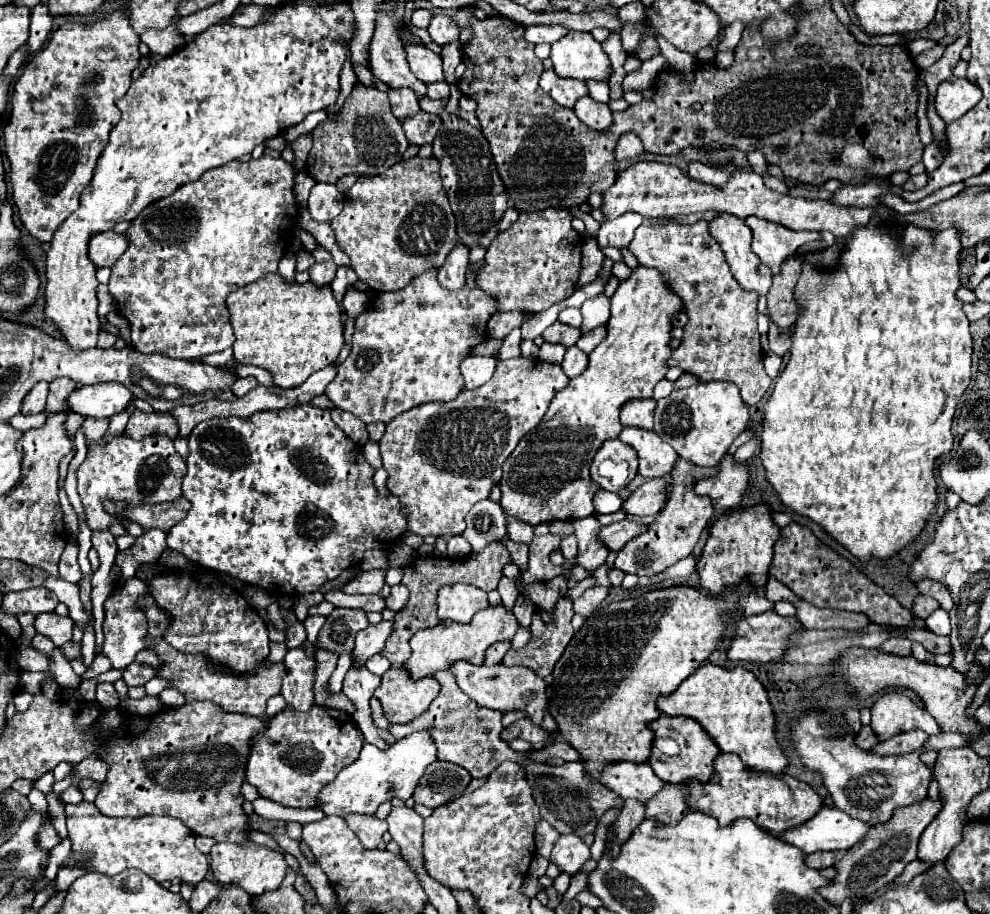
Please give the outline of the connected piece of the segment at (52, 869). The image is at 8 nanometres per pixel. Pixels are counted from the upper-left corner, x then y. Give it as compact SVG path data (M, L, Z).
M64 838L64 842L60 842L54 850L50 850L50 860L48 860L48 866L46 866L46 872L44 872L44 876L50 882L56 878L58 870L62 868L62 862L70 856L70 846L72 846L70 838Z

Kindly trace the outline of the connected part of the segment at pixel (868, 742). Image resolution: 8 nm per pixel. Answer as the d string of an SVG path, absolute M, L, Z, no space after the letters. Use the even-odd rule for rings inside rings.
M862 726L862 730L860 730L858 736L856 736L856 744L858 744L860 748L872 748L872 746L876 746L876 744L880 744L880 742L882 742L882 738L880 738L878 734L874 734L870 726Z

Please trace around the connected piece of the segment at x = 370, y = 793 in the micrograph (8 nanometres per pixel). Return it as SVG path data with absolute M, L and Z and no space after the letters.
M428 730L412 732L406 738L390 744L386 750L366 742L358 760L340 770L336 780L330 782L324 792L320 792L320 808L324 814L336 814L344 818L348 814L374 814L382 802L390 802L392 798L408 800L424 770L436 760L436 744Z

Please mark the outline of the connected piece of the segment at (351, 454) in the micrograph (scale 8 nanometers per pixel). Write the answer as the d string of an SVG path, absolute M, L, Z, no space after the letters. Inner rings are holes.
M304 404L304 406L294 406L294 408L288 408L288 410L256 412L256 414L252 414L252 418L236 418L236 416L210 418L210 420L200 422L200 426L196 426L196 430L192 430L192 434L188 438L188 446L190 446L190 454L188 454L188 460L186 460L188 472L182 480L182 496L186 500L190 500L192 508L182 522L178 522L176 526L170 528L170 532L166 536L168 550L182 552L186 558L198 562L204 568L226 572L232 578L242 580L246 584L260 586L274 596L292 596L292 594L316 592L320 584L324 584L328 580L334 580L344 568L358 564L368 548L390 550L392 544L408 530L406 518L400 512L398 498L394 498L394 496L382 498L376 492L376 488L372 484L374 470L364 460L362 448L358 444L354 444L340 428L336 428L328 410Z

